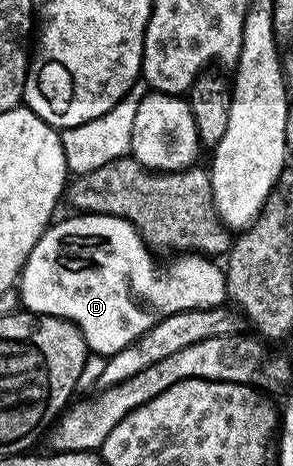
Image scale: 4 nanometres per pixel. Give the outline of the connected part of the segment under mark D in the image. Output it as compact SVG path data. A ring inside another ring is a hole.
M84 212L78 213L76 216L77 218L65 218L60 222L60 220L54 221L52 225L50 225L49 229L45 230L43 232L43 236L41 239L37 241L35 244L35 248L31 248L31 256L28 258L28 260L25 261L25 266L23 269L21 269L21 276L19 279L19 290L21 286L21 298L19 294L19 302L24 309L28 310L31 314L50 314L51 316L55 316L56 318L64 318L66 322L73 322L75 325L78 326L79 329L83 332L83 340L88 344L90 351L94 354L100 354L104 356L108 356L111 354L118 354L120 350L123 348L127 348L131 345L133 341L137 338L143 337L143 335L151 329L151 327L154 326L155 323L163 321L164 318L167 316L171 316L175 312L187 312L188 310L210 310L211 308L215 308L216 306L225 306L227 302L227 295L225 292L225 271L222 269L220 265L216 266L214 259L209 256L202 256L200 254L195 254L192 252L181 252L176 255L177 258L174 260L173 263L170 264L170 266L160 266L159 263L156 262L153 257L155 257L154 251L149 247L145 241L141 238L141 233L136 230L132 226L131 223L129 223L127 220L123 220L119 216L107 216L106 214L86 214Z

